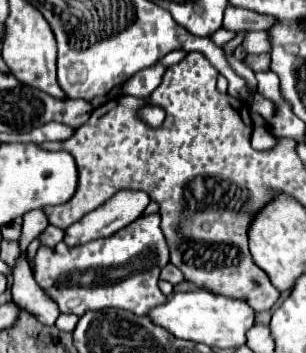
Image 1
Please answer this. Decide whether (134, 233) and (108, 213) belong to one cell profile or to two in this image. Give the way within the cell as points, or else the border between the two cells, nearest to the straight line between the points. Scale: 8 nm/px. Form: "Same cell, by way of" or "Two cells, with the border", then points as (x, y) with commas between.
Two cells, with the border (63, 242), (68, 247), (79, 247), (97, 238), (112, 236), (116, 231), (127, 227), (142, 216)

